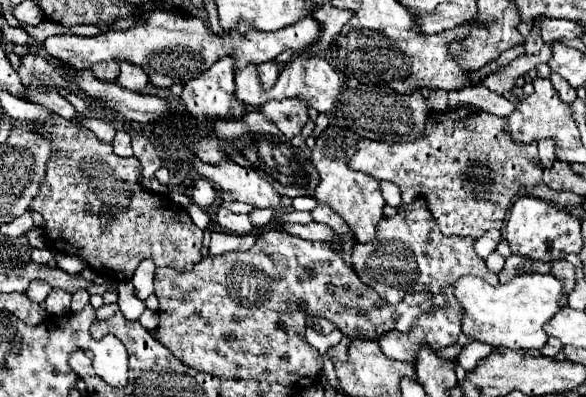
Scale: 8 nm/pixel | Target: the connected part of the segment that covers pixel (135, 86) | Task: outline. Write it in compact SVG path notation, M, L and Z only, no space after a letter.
M119 62L119 66L121 66L121 72L117 78L117 84L127 90L143 92L143 88L147 86L147 74L141 70L141 66L131 62Z

